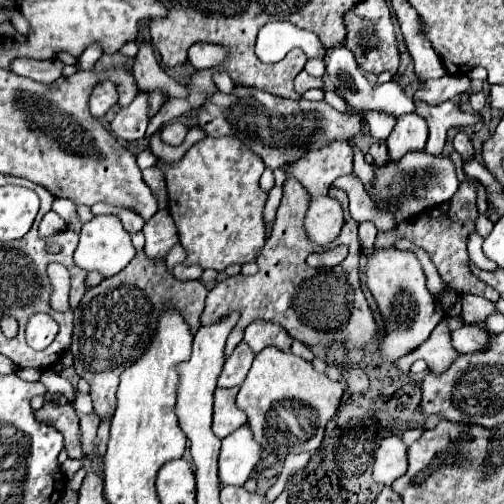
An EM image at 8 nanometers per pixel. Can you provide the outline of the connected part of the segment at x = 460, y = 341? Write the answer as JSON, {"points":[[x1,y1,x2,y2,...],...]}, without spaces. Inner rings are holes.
{"points":[[463,325,451,333,451,343,459,353,483,351,489,343,489,335,485,335,485,331,473,325]]}

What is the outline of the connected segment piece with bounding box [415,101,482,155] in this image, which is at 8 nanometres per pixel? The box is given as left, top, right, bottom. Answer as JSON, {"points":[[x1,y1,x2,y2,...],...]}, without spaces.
{"points":[[417,101,417,113,427,121,429,125,429,139,427,139,427,147,425,151,429,155,441,155,443,153,443,145,445,145,445,137,447,137,447,129,453,125,475,125,481,122,480,115,463,113,457,103,453,101,445,101,441,105,427,105,423,101]]}

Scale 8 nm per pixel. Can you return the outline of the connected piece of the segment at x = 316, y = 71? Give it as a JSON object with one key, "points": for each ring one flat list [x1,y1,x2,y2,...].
{"points":[[321,57,309,59,307,65,305,65,305,71,309,75,313,75,313,77,323,77,323,73,325,73,325,59,321,59]]}

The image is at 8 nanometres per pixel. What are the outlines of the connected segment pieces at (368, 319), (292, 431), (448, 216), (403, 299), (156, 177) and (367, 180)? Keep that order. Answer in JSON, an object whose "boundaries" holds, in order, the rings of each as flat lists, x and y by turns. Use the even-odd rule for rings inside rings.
{"boundaries":[[[289,177,283,187,283,201,281,201,279,217,275,219,271,237,265,241,261,253,257,255,259,273,251,277,235,275,235,277,223,279,209,291,207,305,201,315,201,325,219,321,221,317,229,313,229,309,241,313,241,319,237,321,235,329,231,331,227,339,227,349,225,349,227,355,237,347,237,343,243,341,245,327,253,323,255,319,279,323,281,327,285,327,285,331,291,337,299,339,307,347,313,347,313,345,325,347,327,343,341,339,347,343,347,349,353,349,353,347,365,347,367,343,373,341,375,319,359,285,359,257,361,257,359,253,361,247,357,237,359,223,349,215,347,193,343,189,335,189,335,193,331,195,341,201,343,213,345,213,345,225,341,229,337,243,349,245,349,255,341,265,333,269,311,269,305,263,309,253,319,251,311,245,303,229,303,217,309,205,309,195,301,187,301,183]],[[265,347,255,355,249,375,237,395,237,405,247,413,249,429,259,445,283,461,289,453,313,453,319,449,325,425,335,415,341,395,341,383,315,371,309,361,277,347]],[[461,183,459,191,455,193,455,197,439,207,433,207,429,211,423,211,417,219,413,221,407,221,407,223,399,223,397,229,393,231,379,231,377,235,377,241,375,245,377,247,393,247,395,239,403,237,403,239,409,239,413,241,415,245,423,247,429,255,431,255,431,261,435,263,435,267,439,269,439,275,441,279,445,281,445,285,449,289,455,289,457,293,473,293,473,295,479,295,479,297,485,297,489,301,497,301,501,295,485,285,483,281,479,281,471,269,469,269,469,255,467,255,467,237,475,231,475,221,477,217,477,207,475,207,475,185,471,183]],[[369,249,365,259,365,283,375,297,385,323,385,337,379,341,377,349,385,361,395,363,399,357,417,349,433,333,443,317,443,311,425,285,427,279,415,253,399,249]],[[153,165,153,167,149,167,149,169,143,169,143,179,145,179,145,183,153,189,153,194,157,197,158,208,167,208,168,196,163,171,161,171,157,165]],[[349,139,348,142,354,151,354,171,356,175,361,179,365,190,371,192,371,182,373,180,374,170,371,165,366,163,364,154,357,148,353,139]]]}

